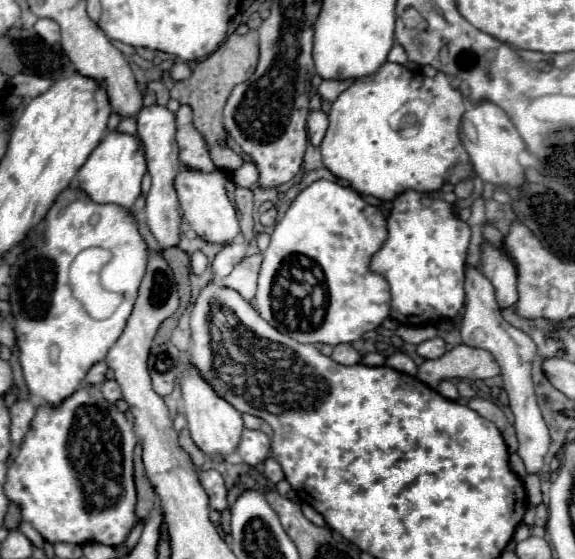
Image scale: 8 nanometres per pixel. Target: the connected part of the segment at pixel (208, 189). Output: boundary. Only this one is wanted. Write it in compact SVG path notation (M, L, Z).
M181 168L181 172L175 178L175 188L185 220L191 224L191 228L197 232L199 238L211 244L229 244L239 236L237 212L231 200L227 198L225 182L227 182L227 174L221 170L189 172L187 168Z

